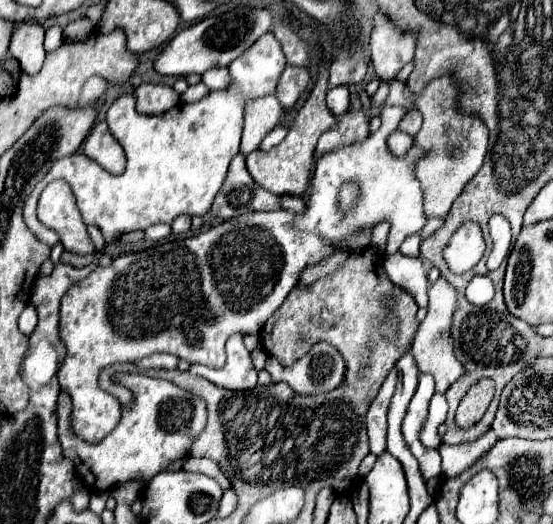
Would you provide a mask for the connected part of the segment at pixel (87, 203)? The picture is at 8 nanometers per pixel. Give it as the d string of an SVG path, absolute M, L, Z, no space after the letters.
M266 33L248 47L244 55L230 63L232 87L226 91L210 91L198 103L180 103L162 115L138 113L134 109L134 95L118 97L108 109L106 121L126 153L124 173L112 175L84 153L58 159L24 201L22 213L26 227L51 247L59 242L57 233L44 227L36 217L38 197L54 179L70 183L84 223L96 225L104 233L106 241L112 241L122 233L144 231L156 223L172 223L182 213L204 215L226 179L232 157L240 153L244 99L274 93L284 67L286 57L280 43L272 33Z

